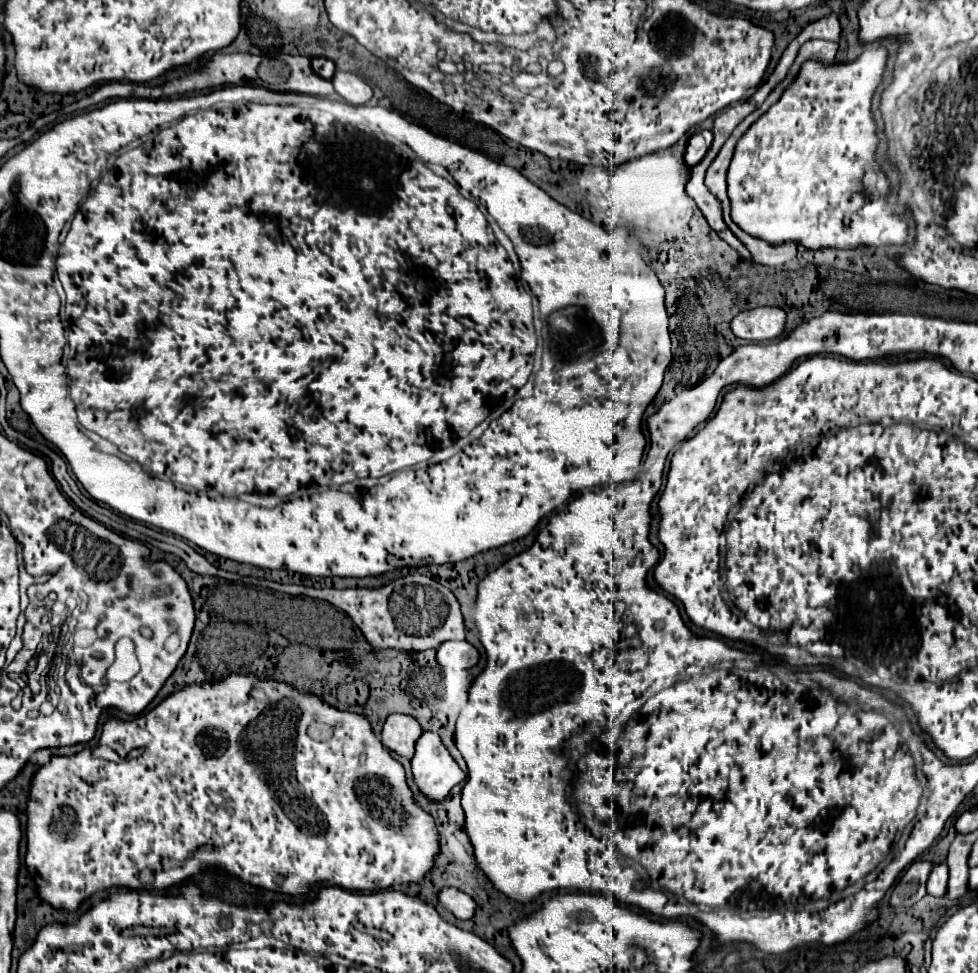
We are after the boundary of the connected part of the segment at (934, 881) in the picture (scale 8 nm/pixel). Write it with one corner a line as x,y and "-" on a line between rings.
936,864
928,878
928,894
942,898
942,896
946,896
946,892
948,892
948,866

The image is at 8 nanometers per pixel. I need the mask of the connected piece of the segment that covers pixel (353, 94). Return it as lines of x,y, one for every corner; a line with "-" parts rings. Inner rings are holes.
336,72
332,84
336,92
350,104
366,104
372,98
370,84
354,72

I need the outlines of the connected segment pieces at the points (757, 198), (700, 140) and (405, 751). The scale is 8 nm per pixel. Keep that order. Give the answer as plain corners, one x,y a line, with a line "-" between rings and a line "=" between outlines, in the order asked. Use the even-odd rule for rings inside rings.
876,48
876,50
864,50
862,54
860,54
860,58
858,60
854,60
852,64
828,64
828,66
824,66
824,64
816,64
816,62
808,62
808,64
804,64
802,66
802,70
800,70
800,74
796,76
796,80
786,88
786,92
782,94
782,98
762,116
762,118
758,118
750,128
748,128
748,132
738,140
738,144
736,144
736,152
734,152
734,158
732,158
732,164
730,164
730,168
728,168
728,196
730,196
730,200
732,200
732,220
742,228
742,230
746,230
748,234
752,234
752,236
756,236
756,238
762,238
762,240
766,240
766,242
770,242
770,244
780,244
780,242
786,242
786,240
794,240
794,242
798,242
798,244
804,244
804,246
808,246
808,248
822,248
822,246
834,246
834,248
858,248
858,246
864,246
864,244
872,244
872,246
882,246
882,244
902,244
904,240
906,240
906,232
908,232
908,224
906,222
902,222
896,214
892,214
892,208
888,206
888,202
886,202
886,194
888,194
888,180
886,180
886,176
882,174
882,172
878,172
880,170
880,166
878,166
878,162
874,160
874,150
876,150
876,144
878,144
878,138
876,138
876,134
874,134
874,120
872,120
872,114
870,114
870,106
872,106
872,94
874,94
874,88
878,88
880,86
880,80
882,80
882,70
884,70
884,62
886,62
886,50
884,48
-
864,170
876,170
878,172
878,182
876,182
876,194
874,196
870,196
870,200
860,208
860,210
856,210
856,212
848,212
848,206
850,206
850,198
852,198
852,194
856,194
856,192
862,192
864,190
=
702,130
700,134
692,136
690,142
688,142
688,148
686,148
686,156
684,156
686,164
688,164
690,168
696,166
696,164
706,156
710,144
712,144
712,132
710,132
710,130
=
396,712
388,716
382,728
382,742
390,752
412,758
414,744
420,738
420,734
422,734
422,728
414,716
404,716

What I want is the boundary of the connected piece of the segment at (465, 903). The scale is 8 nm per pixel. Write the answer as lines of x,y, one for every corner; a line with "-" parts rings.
444,888
440,892
440,902
460,920
470,920
476,916
476,902
472,896
456,890
456,888

